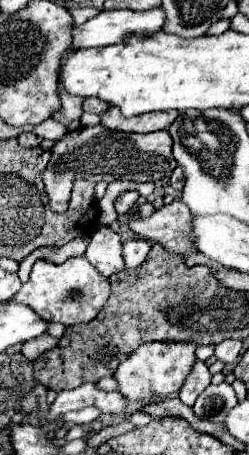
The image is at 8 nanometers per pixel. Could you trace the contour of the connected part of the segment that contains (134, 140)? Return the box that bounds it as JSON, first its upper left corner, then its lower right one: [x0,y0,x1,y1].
[43,124,177,212]

